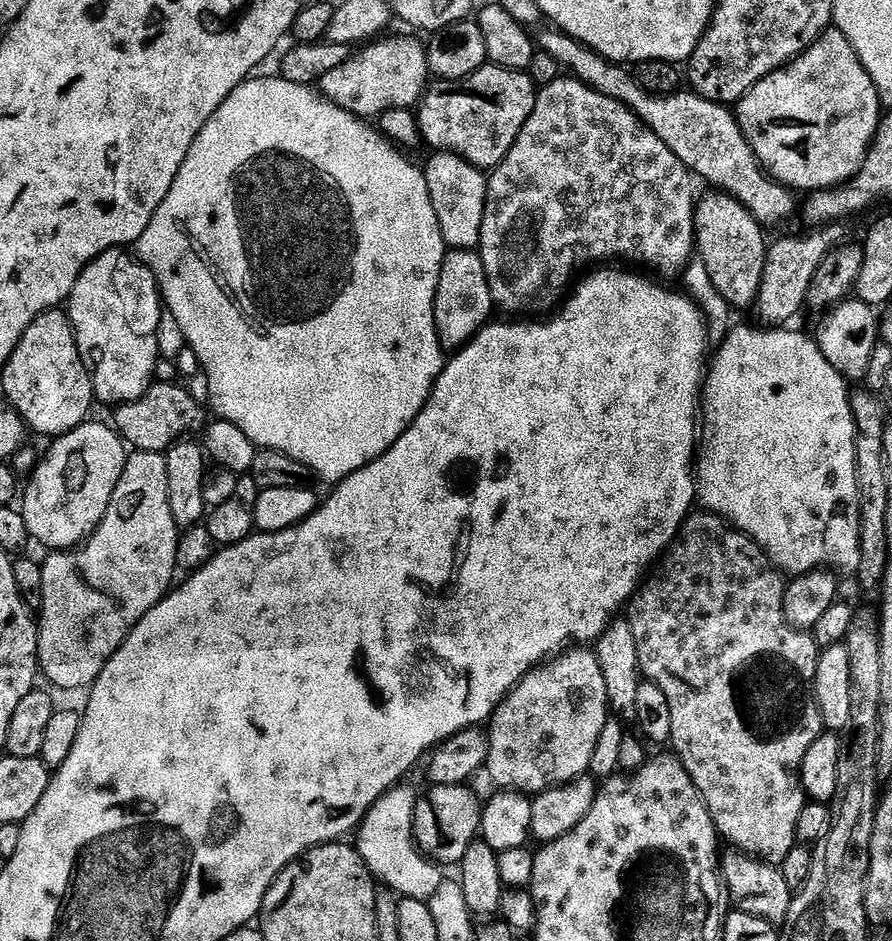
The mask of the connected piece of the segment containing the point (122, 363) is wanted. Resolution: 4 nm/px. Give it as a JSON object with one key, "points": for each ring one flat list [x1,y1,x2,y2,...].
{"points":[[122,248,104,251,84,268,83,274,75,283,66,304,69,320,75,330,75,342,79,354,92,376,92,389,95,399,100,403,119,406,138,401,151,388,156,365,160,359,158,353,158,336,156,334,164,306,159,293,156,276,143,261,133,258]]}

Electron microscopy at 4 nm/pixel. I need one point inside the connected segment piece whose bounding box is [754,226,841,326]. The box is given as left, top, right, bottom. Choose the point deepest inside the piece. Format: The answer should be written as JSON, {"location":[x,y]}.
{"location":[791,264]}

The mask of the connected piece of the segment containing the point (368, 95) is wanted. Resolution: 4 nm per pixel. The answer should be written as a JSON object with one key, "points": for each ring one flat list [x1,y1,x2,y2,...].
{"points":[[392,36,389,40,380,38,365,43,342,66,324,76,318,85,319,91,331,103,361,118,376,118,391,108,415,109,429,87,430,71,425,41,412,36]]}

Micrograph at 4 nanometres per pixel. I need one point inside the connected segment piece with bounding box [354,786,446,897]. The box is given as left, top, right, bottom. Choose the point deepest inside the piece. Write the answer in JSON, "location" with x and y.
{"location":[385,842]}

